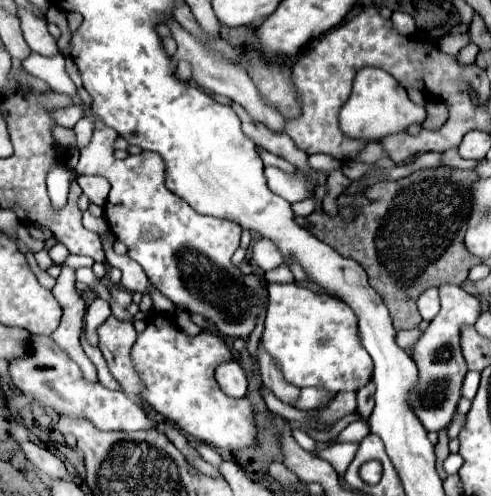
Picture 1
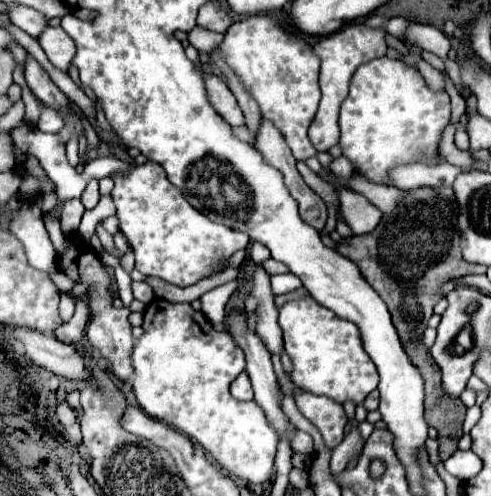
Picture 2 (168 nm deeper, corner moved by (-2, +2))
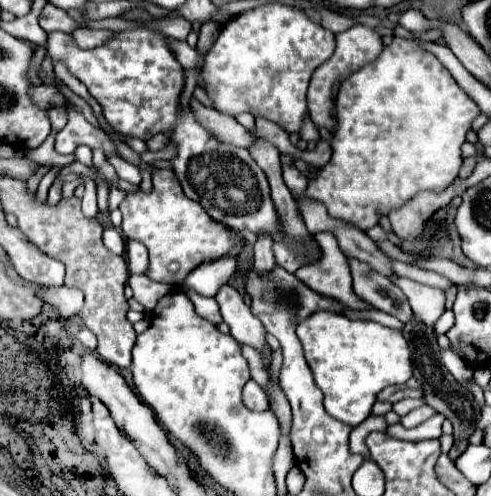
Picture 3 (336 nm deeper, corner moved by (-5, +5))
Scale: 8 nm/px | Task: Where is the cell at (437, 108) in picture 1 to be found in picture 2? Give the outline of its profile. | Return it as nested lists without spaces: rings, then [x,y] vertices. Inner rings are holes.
[[[452,123],[446,127],[446,131],[444,131],[444,135],[442,135],[440,149],[442,149],[446,161],[452,163],[452,165],[456,165],[456,167],[468,169],[468,167],[474,163],[474,159],[470,157],[468,151],[460,151],[460,149],[454,145],[454,125],[452,125]]]

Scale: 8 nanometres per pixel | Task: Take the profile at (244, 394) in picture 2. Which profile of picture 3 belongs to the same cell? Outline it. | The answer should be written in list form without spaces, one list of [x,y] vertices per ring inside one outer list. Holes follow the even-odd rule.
[[[249,380],[243,388],[243,402],[249,410],[267,410],[269,408],[269,402],[267,402],[267,396],[263,392],[263,388],[255,382],[255,380]]]

